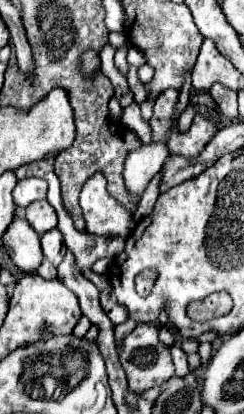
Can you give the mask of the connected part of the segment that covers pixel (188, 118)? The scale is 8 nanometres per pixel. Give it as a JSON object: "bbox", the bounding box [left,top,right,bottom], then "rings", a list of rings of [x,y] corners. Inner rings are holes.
{"bbox":[178,104,196,132],"rings":[[[189,104],[185,111],[180,115],[178,120],[178,128],[180,128],[180,132],[186,132],[186,130],[190,128],[195,114],[196,114],[195,107]]]}

